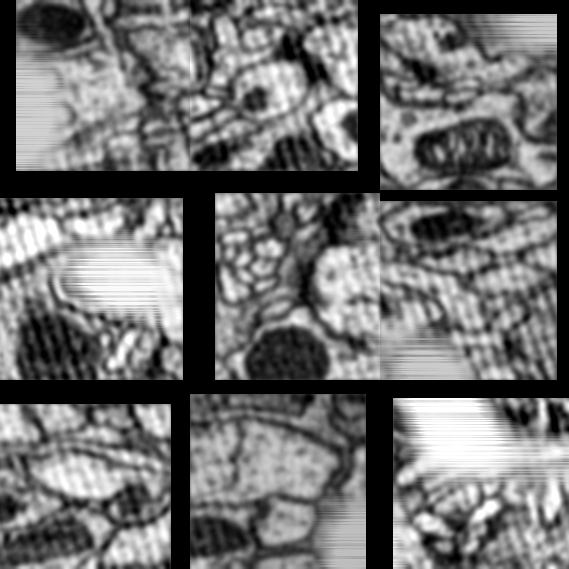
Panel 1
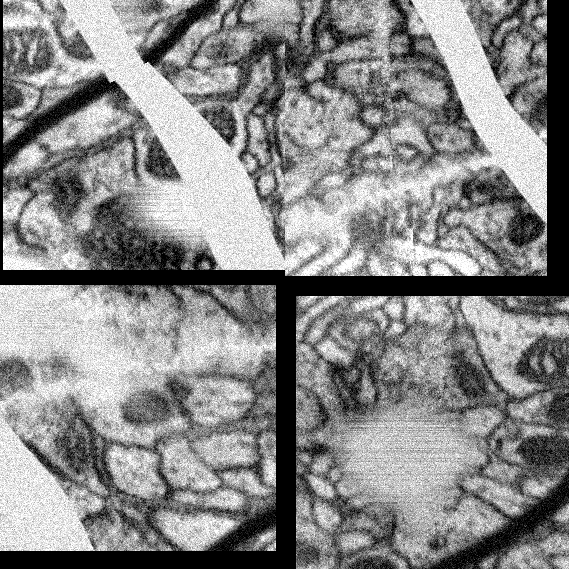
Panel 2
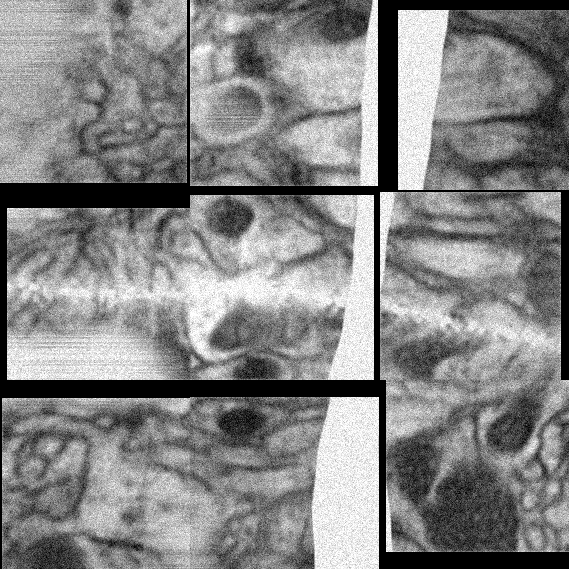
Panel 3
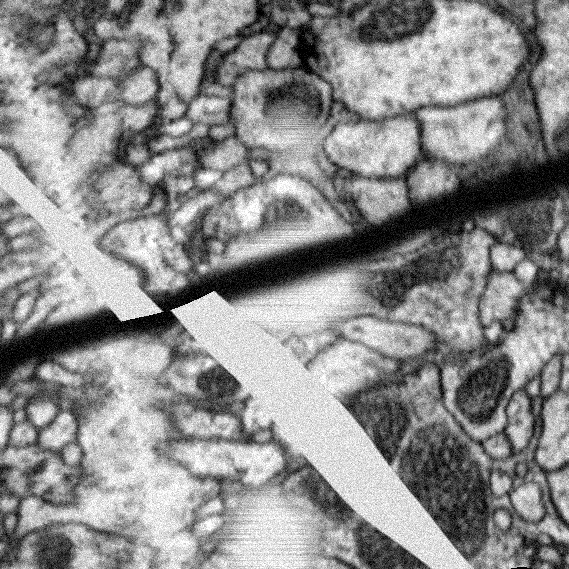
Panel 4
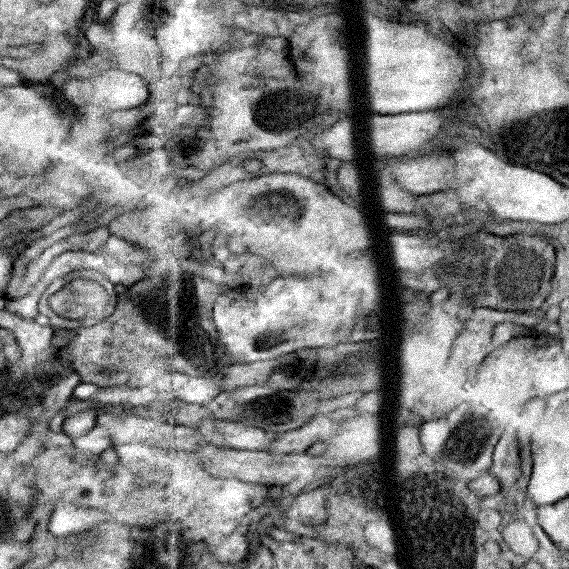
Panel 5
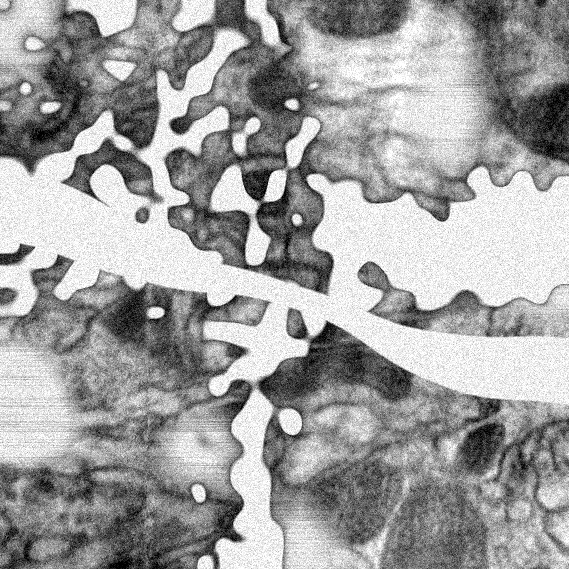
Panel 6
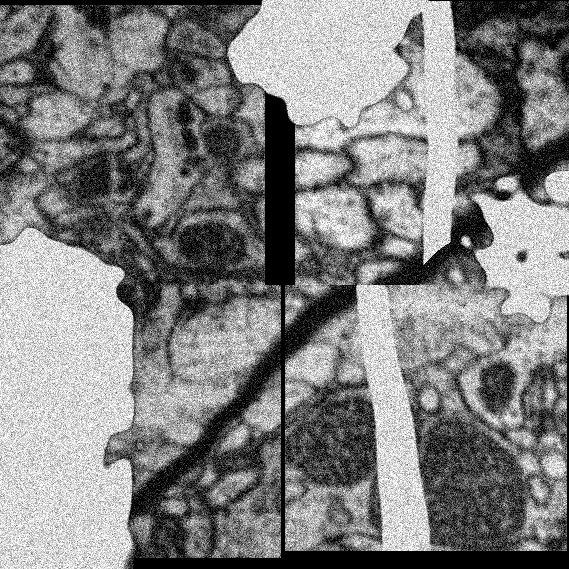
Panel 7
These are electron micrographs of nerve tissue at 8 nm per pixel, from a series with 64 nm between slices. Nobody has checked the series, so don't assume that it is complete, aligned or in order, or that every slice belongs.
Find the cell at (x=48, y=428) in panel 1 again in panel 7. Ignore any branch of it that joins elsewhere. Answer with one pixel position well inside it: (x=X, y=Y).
(x=396, y=210)

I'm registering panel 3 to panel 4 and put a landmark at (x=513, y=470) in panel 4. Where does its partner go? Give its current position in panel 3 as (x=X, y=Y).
(x=545, y=487)

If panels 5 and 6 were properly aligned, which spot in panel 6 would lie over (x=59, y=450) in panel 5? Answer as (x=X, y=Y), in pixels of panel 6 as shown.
(x=35, y=477)

